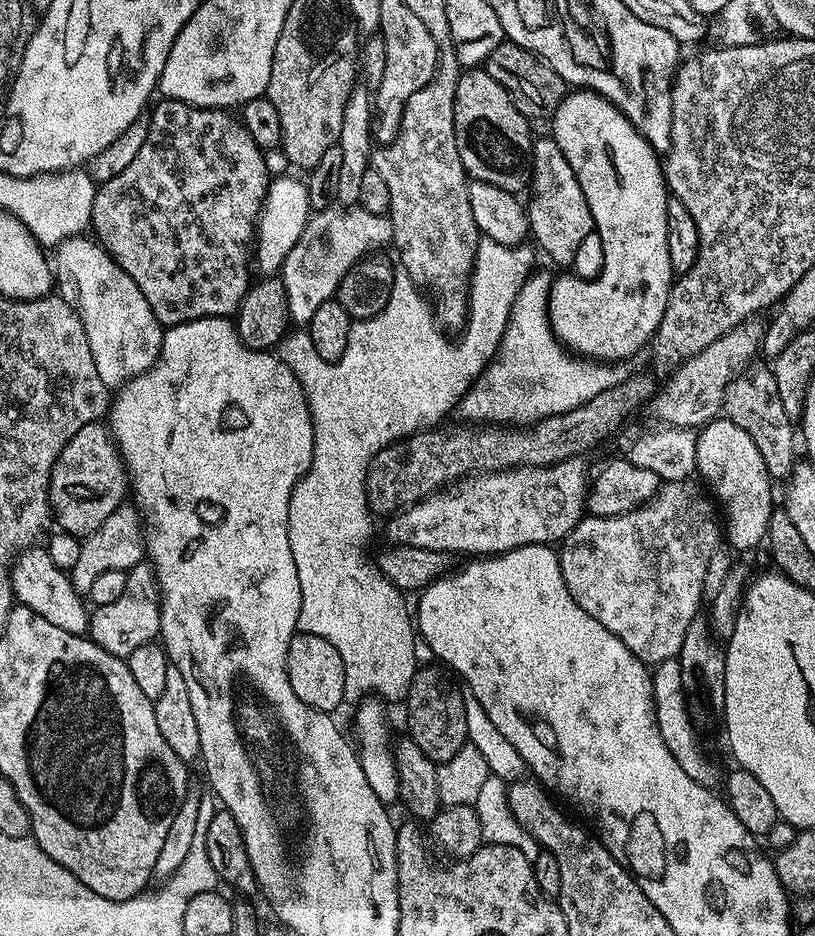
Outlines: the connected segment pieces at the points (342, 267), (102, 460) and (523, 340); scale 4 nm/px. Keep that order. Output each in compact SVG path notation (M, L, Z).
M333 206L309 215L302 238L284 259L282 279L288 303L288 319L293 325L307 326L314 310L333 299L342 278L369 254L392 244L392 222L388 216L370 214L359 206Z
M107 423L84 424L82 430L70 438L52 468L48 496L55 523L63 531L81 538L98 530L98 526L102 526L102 522L106 522L106 518L129 499L128 469Z
M536 270L522 290L518 290L506 334L502 334L495 358L484 367L480 377L460 400L458 416L464 419L461 421L472 426L483 423L527 426L545 416L560 416L574 410L602 390L614 388L628 379L630 369L627 363L577 358L556 339L548 321L548 295L553 283L553 277Z

